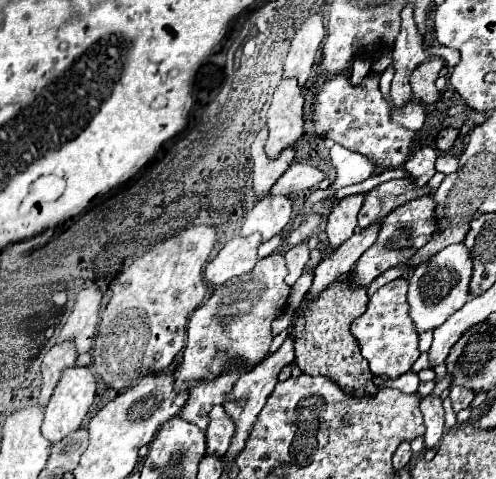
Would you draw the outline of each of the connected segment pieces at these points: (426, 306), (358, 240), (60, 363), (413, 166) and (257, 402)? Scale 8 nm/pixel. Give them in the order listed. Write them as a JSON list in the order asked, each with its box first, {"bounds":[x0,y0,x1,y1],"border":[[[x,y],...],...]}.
[{"bounds":[408,243,472,335],"border":[[[464,243],[450,245],[436,253],[432,259],[414,269],[408,279],[408,305],[414,331],[418,335],[442,325],[454,311],[458,311],[468,301],[468,283],[472,275],[472,259]]]},{"bounds":[306,221,380,299],"border":[[[380,221],[362,229],[362,233],[356,233],[346,243],[342,243],[336,251],[332,251],[326,259],[322,259],[314,271],[314,281],[312,281],[312,287],[306,293],[306,297],[316,299],[330,283],[338,281],[342,275],[350,273],[354,263],[358,261],[358,257],[376,241],[378,229],[380,229]]]},{"bounds":[38,341,76,407],"border":[[[70,341],[54,345],[44,355],[44,361],[42,361],[42,367],[40,367],[40,371],[42,371],[42,387],[40,387],[40,397],[38,397],[40,407],[46,407],[62,371],[66,367],[72,367],[74,361],[76,361],[76,351],[74,351],[74,345]]]},{"bounds":[404,147,438,187],"border":[[[422,147],[404,163],[404,169],[416,181],[416,187],[422,187],[432,179],[432,175],[436,173],[436,169],[434,169],[436,159],[438,159],[438,155],[432,147]]]},{"bounds":[224,333,294,459],"border":[[[290,333],[290,335],[284,339],[284,343],[280,345],[280,349],[278,349],[276,353],[270,353],[270,355],[268,355],[266,359],[262,359],[254,369],[246,371],[246,373],[236,381],[232,393],[228,395],[228,399],[226,399],[226,403],[224,403],[226,413],[228,413],[228,415],[234,419],[234,423],[236,423],[236,433],[234,433],[234,437],[232,437],[232,445],[230,445],[230,449],[226,451],[224,459],[234,459],[234,457],[242,451],[244,441],[248,439],[250,427],[254,425],[260,409],[264,407],[266,397],[272,393],[274,385],[278,383],[278,373],[282,371],[284,365],[288,365],[288,363],[292,363],[292,361],[294,361],[294,337],[292,337],[292,333]]]}]

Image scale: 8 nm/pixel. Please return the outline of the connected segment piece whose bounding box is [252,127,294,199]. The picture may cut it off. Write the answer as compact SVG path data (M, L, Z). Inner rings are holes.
M264 127L258 133L256 141L252 143L252 161L254 161L254 167L252 167L252 191L254 191L256 199L262 199L262 197L266 197L270 193L272 185L290 167L292 157L294 157L294 151L286 149L286 151L282 151L282 155L278 159L268 159L266 153L264 153L266 137L268 137L268 127Z

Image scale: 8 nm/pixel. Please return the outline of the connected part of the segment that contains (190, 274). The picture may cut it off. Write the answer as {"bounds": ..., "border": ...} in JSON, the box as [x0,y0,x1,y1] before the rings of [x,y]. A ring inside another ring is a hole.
{"bounds":[92,225,216,391],"border":[[[188,225],[184,231],[176,233],[174,237],[160,241],[152,247],[152,251],[146,251],[138,255],[132,265],[122,271],[114,283],[112,283],[112,297],[102,313],[102,321],[98,327],[98,333],[94,337],[92,347],[92,363],[94,371],[100,375],[100,379],[116,389],[124,391],[138,381],[142,381],[146,375],[162,375],[176,353],[184,347],[186,339],[186,325],[192,315],[192,311],[202,303],[206,297],[206,283],[204,283],[204,265],[208,261],[208,255],[216,243],[216,231],[210,225]]]}

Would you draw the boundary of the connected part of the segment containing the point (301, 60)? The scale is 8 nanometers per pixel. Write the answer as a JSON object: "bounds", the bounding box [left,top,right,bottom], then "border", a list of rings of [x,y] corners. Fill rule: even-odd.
{"bounds":[284,15,324,85],"border":[[[312,15],[304,21],[304,25],[296,31],[286,63],[284,63],[284,77],[298,79],[300,85],[304,85],[310,77],[316,49],[320,41],[324,39],[324,23],[320,15]]]}

